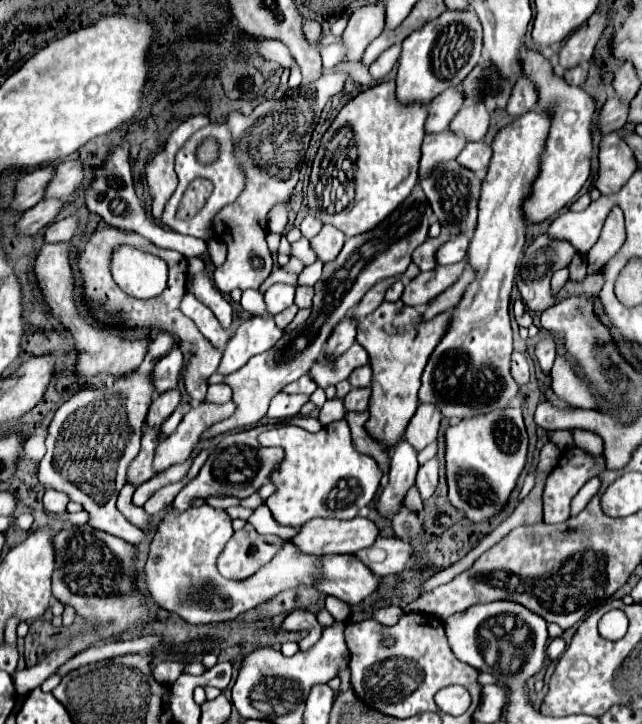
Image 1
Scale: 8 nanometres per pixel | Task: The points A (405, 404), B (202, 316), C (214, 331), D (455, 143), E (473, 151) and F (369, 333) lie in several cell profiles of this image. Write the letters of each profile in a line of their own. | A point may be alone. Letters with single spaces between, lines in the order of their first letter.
A F
B C
D
E

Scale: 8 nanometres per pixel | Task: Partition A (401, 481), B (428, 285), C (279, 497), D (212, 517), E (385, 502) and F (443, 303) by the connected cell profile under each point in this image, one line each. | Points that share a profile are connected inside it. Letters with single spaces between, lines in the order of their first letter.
A E
B
C
D
F

